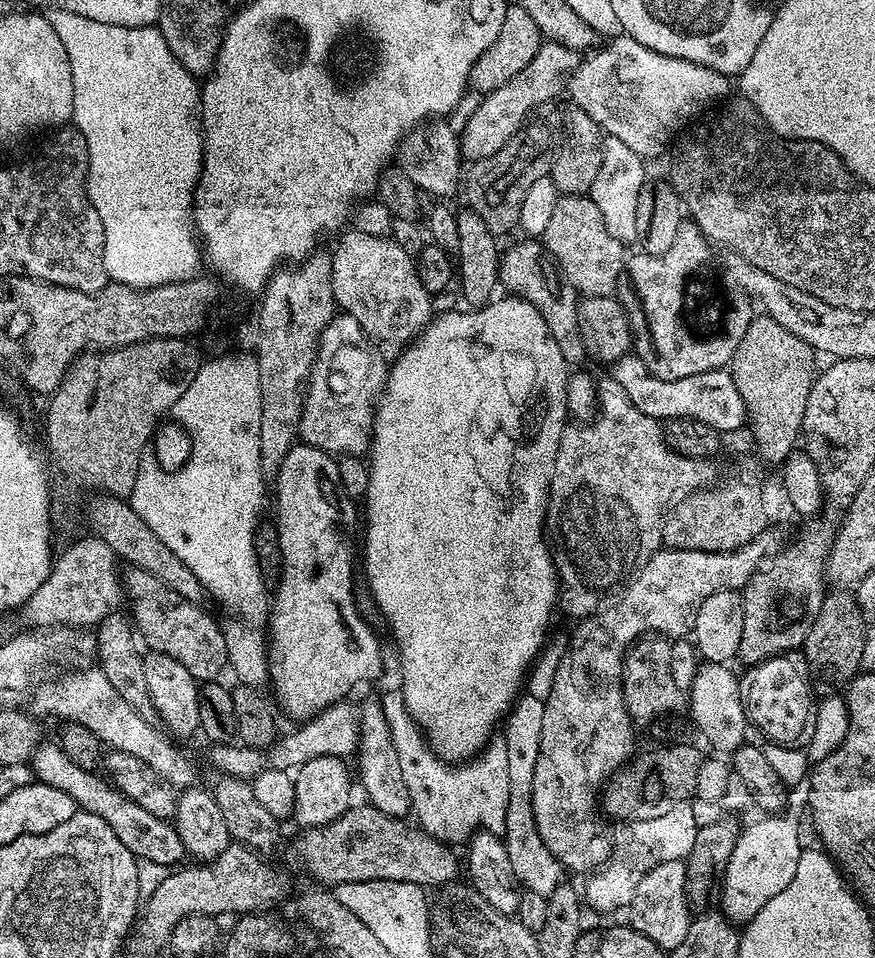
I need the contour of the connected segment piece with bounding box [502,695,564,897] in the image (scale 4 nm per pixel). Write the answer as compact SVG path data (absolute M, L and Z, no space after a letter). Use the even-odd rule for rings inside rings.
M521 695L514 707L507 713L508 725L502 729L502 735L508 741L508 765L510 766L510 782L508 783L508 809L502 839L508 852L508 861L512 874L527 891L549 896L562 882L564 874L554 854L542 842L536 832L536 823L532 813L532 765L534 763L534 712L532 716L532 700Z

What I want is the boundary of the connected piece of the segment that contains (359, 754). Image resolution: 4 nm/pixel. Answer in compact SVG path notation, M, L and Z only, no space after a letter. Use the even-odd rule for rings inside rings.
M368 700L358 708L358 739L354 744L355 750L356 768L360 771L360 784L368 795L367 803L390 817L404 818L404 815L409 815L408 791L402 782L392 731L384 717L383 707L377 701L375 704L374 701Z

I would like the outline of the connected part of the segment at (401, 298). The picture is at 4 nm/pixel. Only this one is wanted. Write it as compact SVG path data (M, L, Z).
M371 230L365 232L345 231L336 249L330 252L332 262L332 298L337 305L340 304L347 315L359 322L365 333L376 340L404 340L409 339L408 328L412 328L420 319L433 311L433 297L424 288L424 281L418 271L417 265L408 257L408 252L400 244L388 240L387 235L376 235Z

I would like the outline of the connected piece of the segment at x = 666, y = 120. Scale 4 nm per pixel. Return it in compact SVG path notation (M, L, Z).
M620 35L613 44L593 51L589 55L593 55L589 60L579 61L578 67L567 77L566 92L576 99L573 100L575 107L586 110L590 118L594 118L594 122L598 122L608 136L616 136L622 142L626 142L630 150L648 154L655 144L662 143L671 132L678 131L691 116L698 115L715 100L723 101L729 95L729 77L723 76L720 72L704 68L690 60L663 56L660 52L650 50L642 42L638 42L634 36Z

